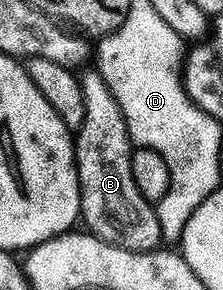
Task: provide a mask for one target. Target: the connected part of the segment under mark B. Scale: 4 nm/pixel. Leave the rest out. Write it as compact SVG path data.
M103 72L83 74L80 86L86 99L86 119L75 134L74 144L83 224L88 224L87 232L119 249L135 253L159 250L164 241L162 227L153 202L146 200L138 191L138 183L134 183L134 144L122 107L107 86Z

